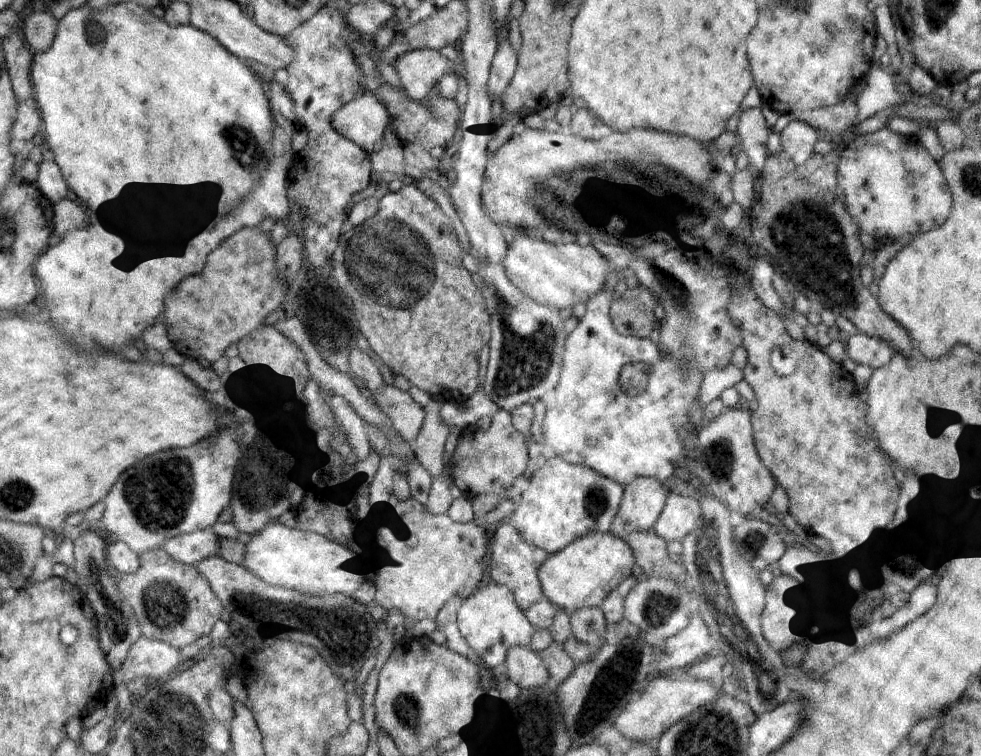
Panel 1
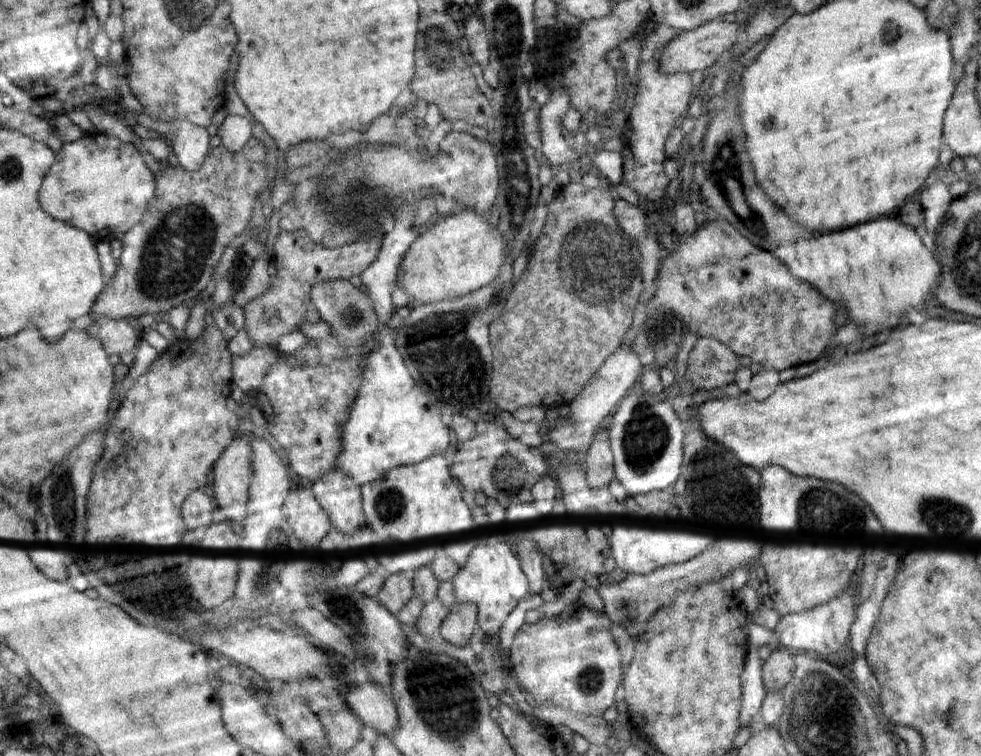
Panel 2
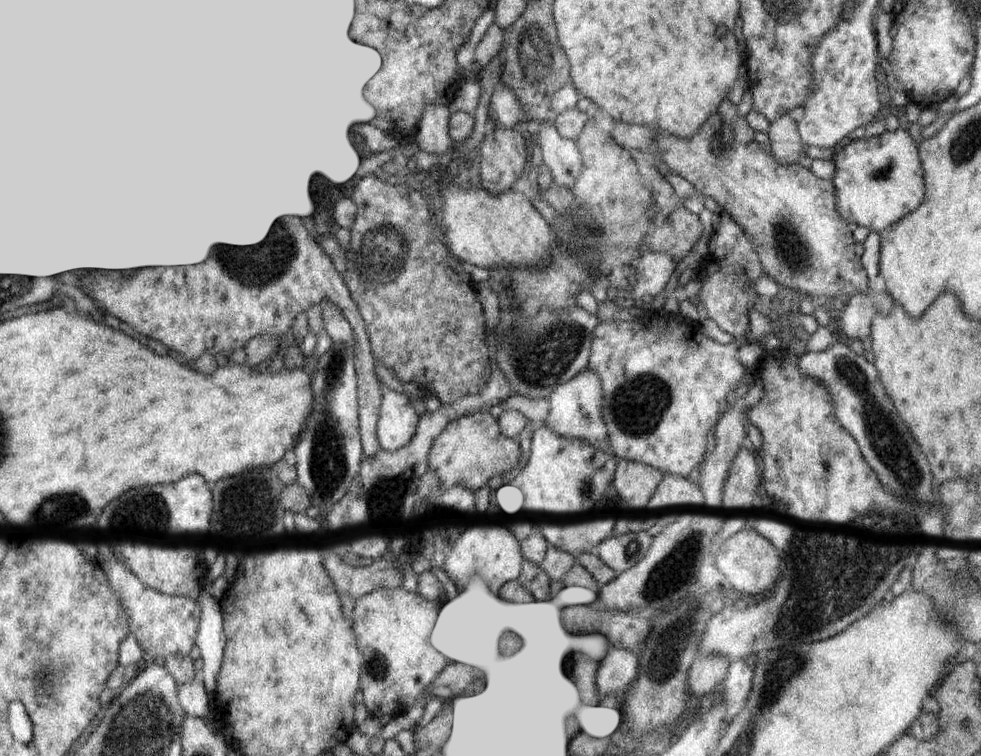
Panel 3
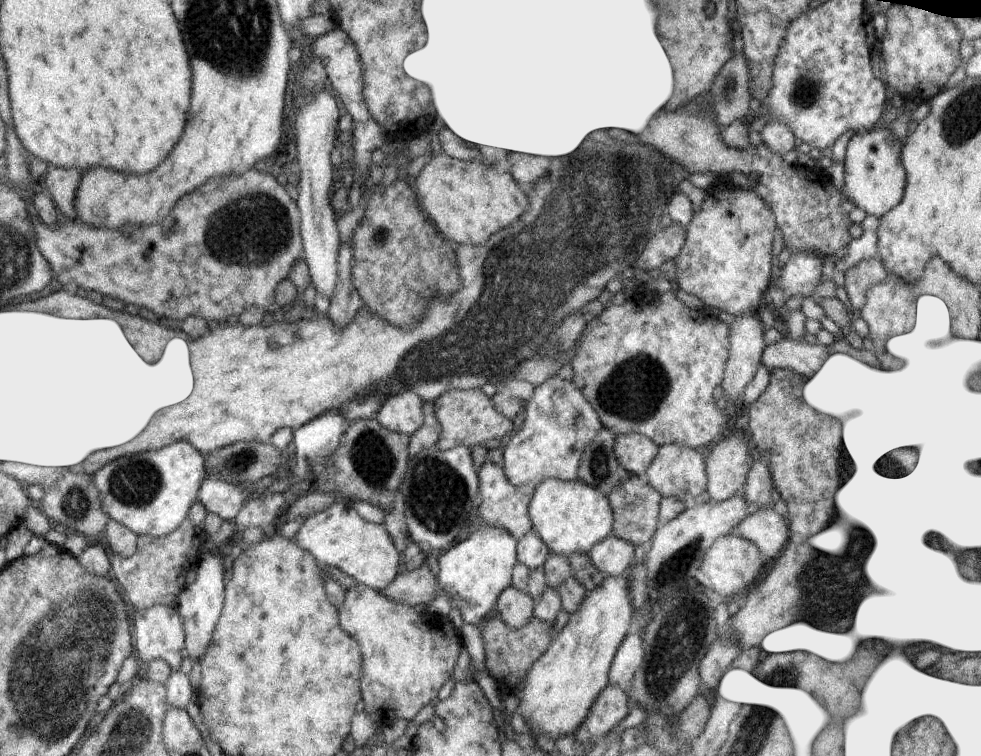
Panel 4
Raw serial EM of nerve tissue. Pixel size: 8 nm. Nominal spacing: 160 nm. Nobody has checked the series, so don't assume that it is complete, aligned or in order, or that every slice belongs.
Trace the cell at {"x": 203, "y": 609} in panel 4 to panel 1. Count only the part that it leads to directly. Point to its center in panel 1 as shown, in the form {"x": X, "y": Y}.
{"x": 246, "y": 737}

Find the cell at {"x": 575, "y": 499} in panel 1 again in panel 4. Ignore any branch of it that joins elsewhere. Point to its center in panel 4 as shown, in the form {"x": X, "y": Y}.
{"x": 560, "y": 422}

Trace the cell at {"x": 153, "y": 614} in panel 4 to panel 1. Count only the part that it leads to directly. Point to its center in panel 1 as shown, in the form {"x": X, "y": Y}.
{"x": 147, "y": 658}

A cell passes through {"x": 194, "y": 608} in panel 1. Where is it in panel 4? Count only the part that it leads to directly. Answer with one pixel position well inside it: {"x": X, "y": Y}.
{"x": 150, "y": 577}

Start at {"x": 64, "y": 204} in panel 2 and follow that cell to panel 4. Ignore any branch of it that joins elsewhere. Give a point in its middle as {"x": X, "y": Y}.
{"x": 875, "y": 180}

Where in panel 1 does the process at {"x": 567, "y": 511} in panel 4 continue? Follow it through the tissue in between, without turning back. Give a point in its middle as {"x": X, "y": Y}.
{"x": 581, "y": 576}

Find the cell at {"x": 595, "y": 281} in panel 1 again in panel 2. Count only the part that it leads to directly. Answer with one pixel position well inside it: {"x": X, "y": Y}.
{"x": 451, "y": 259}

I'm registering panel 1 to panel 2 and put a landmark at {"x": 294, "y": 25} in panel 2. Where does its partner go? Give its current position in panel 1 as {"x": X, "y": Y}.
{"x": 686, "y": 21}

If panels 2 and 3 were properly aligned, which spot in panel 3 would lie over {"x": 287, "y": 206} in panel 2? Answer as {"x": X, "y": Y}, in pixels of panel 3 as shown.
{"x": 693, "y": 206}

